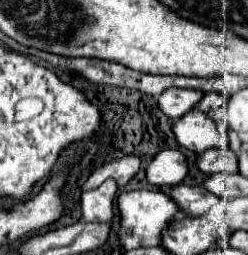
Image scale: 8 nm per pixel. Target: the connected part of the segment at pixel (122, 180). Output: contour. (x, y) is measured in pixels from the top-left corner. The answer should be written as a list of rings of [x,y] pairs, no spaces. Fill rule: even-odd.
[[[127,155],[127,157],[115,159],[111,163],[105,163],[97,171],[93,171],[91,177],[87,179],[87,183],[83,185],[83,191],[99,187],[105,179],[115,179],[119,187],[125,187],[139,173],[139,169],[141,169],[141,159],[137,155]]]

